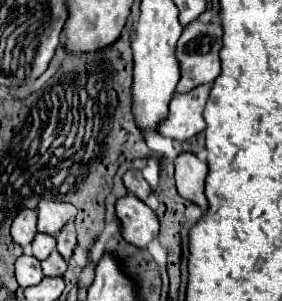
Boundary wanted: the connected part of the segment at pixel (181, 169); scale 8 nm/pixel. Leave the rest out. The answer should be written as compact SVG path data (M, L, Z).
M183 152L175 158L175 180L177 190L183 198L195 202L203 212L207 212L207 200L203 194L203 182L209 168L195 154Z

